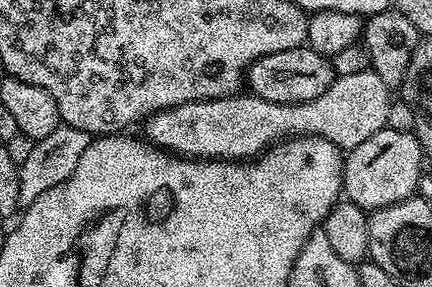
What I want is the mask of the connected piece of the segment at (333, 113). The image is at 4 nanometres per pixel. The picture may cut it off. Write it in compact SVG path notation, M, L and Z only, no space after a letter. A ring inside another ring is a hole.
M369 68L354 75L333 77L330 88L326 88L322 96L287 106L267 102L248 92L178 104L150 115L142 126L143 137L173 156L197 160L251 160L283 143L283 138L300 140L305 136L317 140L325 138L330 145L341 146L341 151L347 152L388 126L388 94L390 87Z

